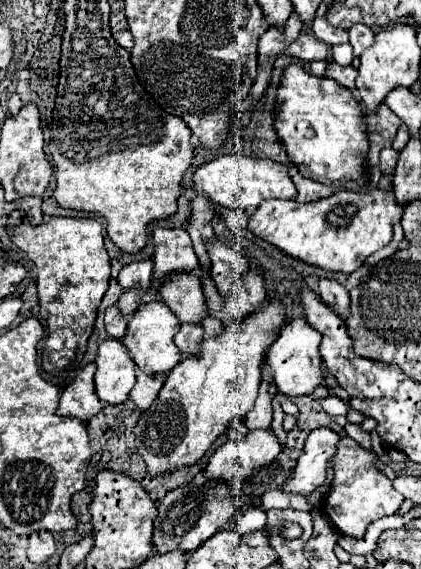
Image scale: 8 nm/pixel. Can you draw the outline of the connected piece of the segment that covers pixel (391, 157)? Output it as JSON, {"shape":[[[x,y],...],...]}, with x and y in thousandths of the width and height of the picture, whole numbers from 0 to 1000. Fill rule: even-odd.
{"shape":[[[910,260],[905,267],[905,281],[900,281],[900,295],[905,295],[905,306],[933,306],[948,278],[948,267],[933,264],[933,260]]]}

